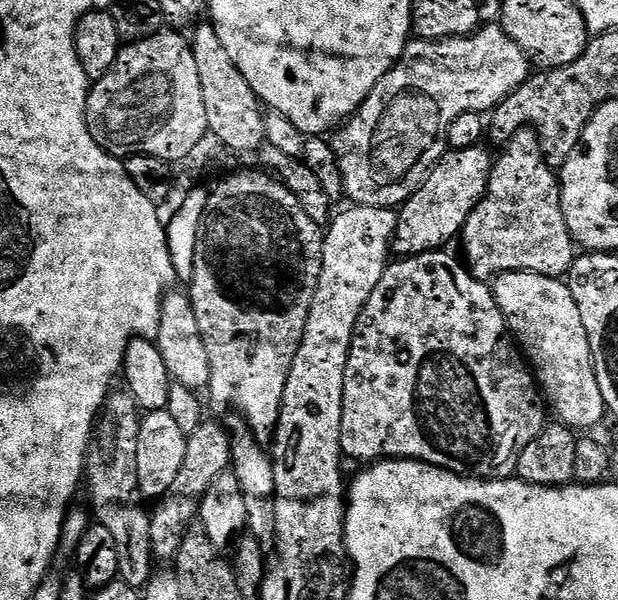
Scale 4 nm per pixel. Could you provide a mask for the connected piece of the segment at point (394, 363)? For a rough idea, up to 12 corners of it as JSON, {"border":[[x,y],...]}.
{"border":[[448,250],[357,320],[341,450],[507,480],[545,428],[495,294]]}

